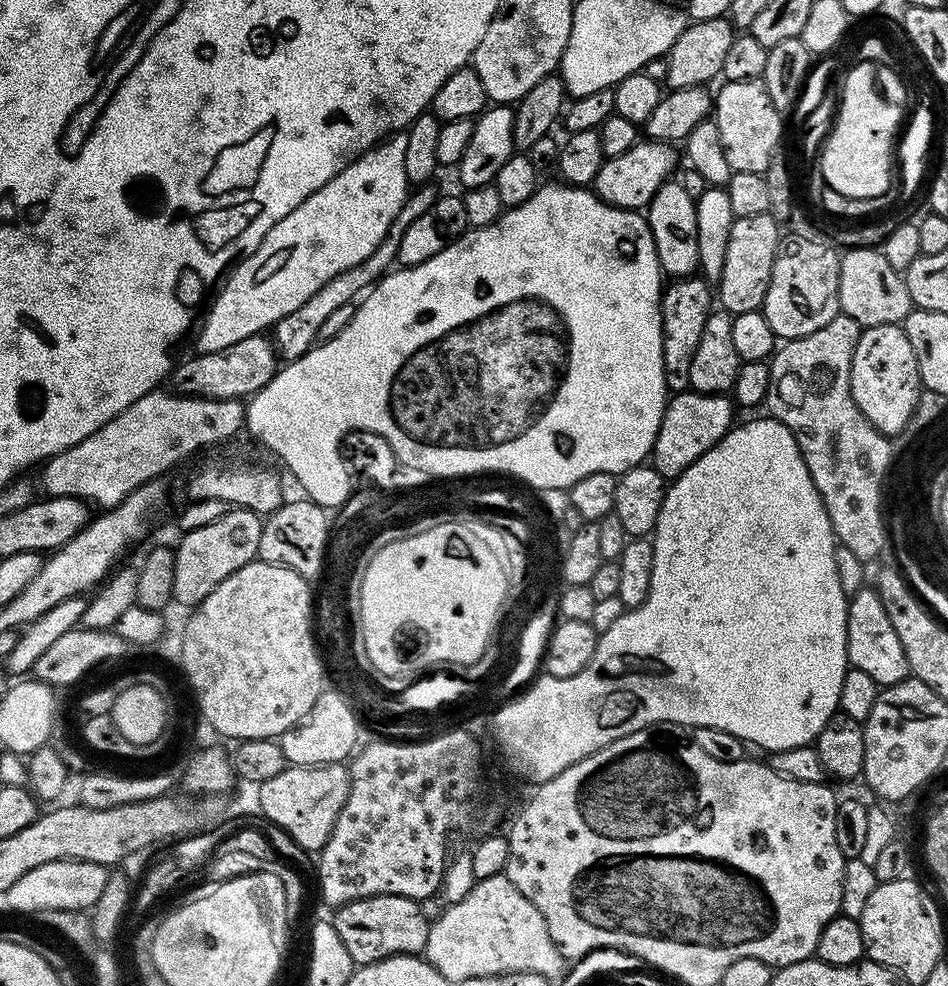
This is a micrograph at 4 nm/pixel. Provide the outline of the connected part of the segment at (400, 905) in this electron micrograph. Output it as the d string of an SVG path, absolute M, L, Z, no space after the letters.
M371 896L335 909L336 917L331 917L330 922L338 930L338 938L342 938L342 946L346 946L353 965L376 964L391 956L423 953L428 945L430 920L420 908L423 907L417 901L405 896Z

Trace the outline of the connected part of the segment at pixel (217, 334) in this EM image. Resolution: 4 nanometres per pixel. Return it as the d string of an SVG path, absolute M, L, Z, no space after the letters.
M407 131L397 132L385 139L383 142L376 145L375 148L369 148L359 160L355 160L353 164L343 168L338 175L336 175L329 184L323 184L314 194L310 194L302 203L296 207L290 214L286 214L286 218L282 218L282 222L278 222L269 230L264 236L264 241L258 246L258 250L254 250L252 256L246 256L243 260L239 261L231 269L228 283L225 284L223 292L215 297L214 303L206 313L206 321L208 324L201 325L199 329L200 340L203 351L217 352L226 346L230 346L234 342L238 342L247 336L254 336L265 331L264 324L267 326L275 326L280 319L286 314L290 314L290 310L298 310L298 306L302 306L302 302L306 302L306 298L310 298L310 294L314 294L314 290L322 290L322 286L326 286L326 282L330 282L330 278L334 278L340 272L350 270L354 266L358 266L366 258L370 258L370 254L374 254L376 247L384 240L384 235L388 229L392 227L396 217L401 215L404 204L404 199L408 196L408 188L410 189L410 181L406 174L406 138L408 137Z

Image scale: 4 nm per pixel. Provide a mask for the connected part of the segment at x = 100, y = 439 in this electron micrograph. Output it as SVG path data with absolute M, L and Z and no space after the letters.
M172 390L164 391L147 392L142 398L138 398L138 402L126 406L122 414L110 418L106 426L94 430L94 434L82 438L82 442L78 442L74 447L62 450L58 455L51 457L43 465L44 473L40 476L45 493L48 496L65 496L91 502L100 510L117 508L131 492L152 480L160 480L163 472L170 471L187 456L192 456L203 448L212 448L222 440L238 435L245 427L244 400L211 400L205 396L185 396Z

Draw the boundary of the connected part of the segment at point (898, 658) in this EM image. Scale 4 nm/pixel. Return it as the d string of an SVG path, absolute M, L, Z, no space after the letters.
M865 586L858 594L854 594L848 601L848 662L851 667L863 670L874 678L877 686L897 684L909 679L910 673L906 662L906 650L902 650L902 642L898 642L898 634L890 622L890 614L886 614L886 606L882 606L882 598L875 587Z

